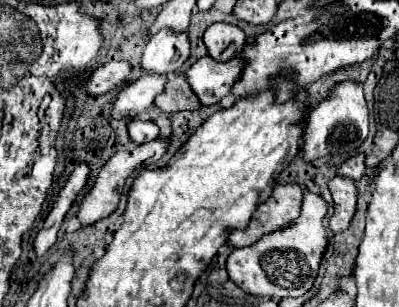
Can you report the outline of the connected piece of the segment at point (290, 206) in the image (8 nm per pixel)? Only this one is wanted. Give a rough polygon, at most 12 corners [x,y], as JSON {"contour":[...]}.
{"contour":[[276,183],[248,227],[228,233],[232,247],[290,225],[300,213],[300,185]]}

